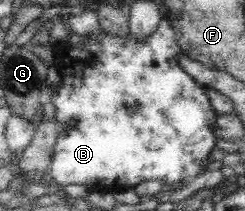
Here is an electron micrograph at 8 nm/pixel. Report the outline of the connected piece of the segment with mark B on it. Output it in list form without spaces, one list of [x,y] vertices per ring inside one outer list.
[[[163,16],[160,24],[154,29],[153,33],[150,33],[145,37],[135,37],[130,32],[129,35],[121,36],[116,33],[109,33],[103,28],[97,33],[90,33],[84,35],[85,38],[79,42],[79,47],[74,50],[74,46],[71,42],[63,42],[50,44],[53,50],[56,50],[60,65],[58,66],[61,81],[57,85],[57,90],[51,92],[45,91],[45,99],[50,100],[55,105],[54,119],[57,123],[64,126],[68,121],[76,119],[76,127],[66,130],[62,128],[58,133],[56,139],[56,146],[52,156],[52,163],[50,166],[50,173],[59,185],[79,185],[90,186],[92,189],[100,189],[106,191],[115,191],[129,189],[139,183],[145,181],[154,180],[161,183],[161,188],[173,188],[173,186],[179,186],[179,188],[185,188],[189,182],[194,178],[197,178],[199,174],[203,174],[209,166],[209,154],[211,150],[217,147],[217,119],[219,114],[213,103],[210,101],[207,94],[207,87],[203,84],[199,84],[193,76],[185,72],[185,69],[181,67],[181,58],[184,57],[180,46],[176,43],[174,35],[174,29],[170,24],[170,21]]]

